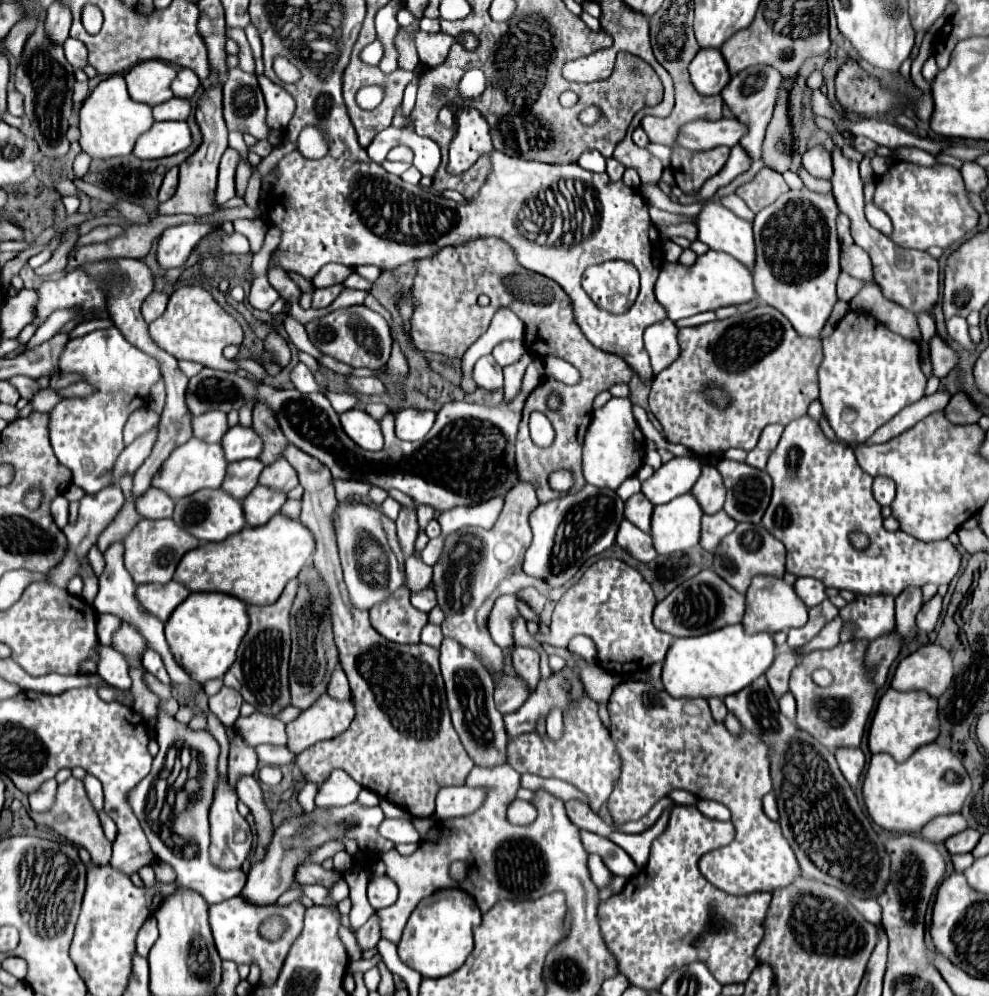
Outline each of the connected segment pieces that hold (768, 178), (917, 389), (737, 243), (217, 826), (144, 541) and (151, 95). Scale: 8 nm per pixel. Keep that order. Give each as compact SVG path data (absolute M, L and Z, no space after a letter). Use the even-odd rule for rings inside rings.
M763 167L749 183L737 187L737 195L749 205L753 213L759 213L763 207L771 205L779 195L787 191L787 183L777 171Z
M849 311L837 323L835 331L827 339L823 339L823 361L819 365L819 401L837 437L849 445L867 441L903 407L919 401L925 395L925 383L927 377L923 375L919 365L919 345L893 333L885 323L877 321L867 311Z
M705 201L697 221L699 239L715 251L725 251L741 261L749 271L755 267L755 243L749 221L739 219L721 203Z
M221 779L217 783L217 793L215 801L209 811L209 821L211 821L211 847L209 847L209 859L215 867L231 871L231 869L241 869L243 861L247 859L253 843L253 835L249 829L249 823L239 815L237 811L237 795L235 791L225 785Z
M141 519L133 527L133 531L125 537L123 545L125 545L125 567L131 573L135 585L169 583L181 557L187 551L199 547L199 539L195 539L193 535L187 535L187 531L175 527L175 523L171 519L161 519L161 521Z
M141 61L125 73L129 97L139 103L159 105L173 97L171 81L175 79L175 67L163 61Z

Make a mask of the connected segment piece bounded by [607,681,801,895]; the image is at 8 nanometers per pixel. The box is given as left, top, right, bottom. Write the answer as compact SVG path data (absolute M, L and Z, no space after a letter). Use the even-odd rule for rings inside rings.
M623 681L623 683L619 683L619 685L613 689L613 693L611 693L611 697L609 697L609 719L611 719L609 735L611 735L611 739L613 739L613 743L615 743L615 749L617 749L619 759L621 759L621 773L619 773L619 779L617 779L617 783L615 783L615 787L613 787L613 793L611 793L609 801L607 801L609 815L611 815L611 819L613 819L615 825L623 825L623 823L627 823L627 821L637 821L637 819L641 819L659 799L667 797L669 791L683 789L683 791L689 791L689 793L697 795L699 799L713 799L713 801L723 803L723 805L731 811L731 817L733 817L733 825L735 825L735 831L737 831L735 839L733 839L727 847L715 849L715 851L707 853L707 855L699 861L701 873L703 873L715 887L719 887L719 889L723 889L723 891L727 891L727 893L733 893L733 895L747 895L747 893L753 893L753 891L773 891L775 887L785 887L787 883L791 883L791 879L795 879L795 875L801 873L801 871L799 871L799 865L795 863L795 855L793 855L787 839L783 839L783 833L781 833L779 823L771 821L771 819L763 813L763 807L761 807L763 795L767 795L767 793L771 791L771 777L769 777L769 757L767 757L769 747L767 747L759 737L753 737L753 735L751 735L749 731L745 731L745 729L743 729L741 737L733 737L733 735L725 729L725 725L713 721L711 711L709 711L709 705L707 705L707 699L685 699L685 697L683 697L683 699L675 699L675 697L671 697L665 689L657 689L657 687L647 685L647 683L643 683L643 681Z

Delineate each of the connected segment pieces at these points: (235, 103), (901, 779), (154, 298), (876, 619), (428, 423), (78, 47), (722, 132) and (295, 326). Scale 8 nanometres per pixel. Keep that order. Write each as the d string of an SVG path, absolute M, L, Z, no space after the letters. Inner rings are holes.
M239 67L229 69L229 77L223 85L223 117L229 131L267 139L269 127L265 125L263 93L257 79Z
M937 743L919 747L907 761L897 763L887 753L871 757L863 779L863 801L871 819L889 833L919 833L937 815L959 813L963 799L971 791L971 779L963 763Z
M151 293L145 301L143 301L143 307L141 307L141 313L143 313L143 319L147 323L155 321L167 307L167 295L165 293Z
M855 595L855 601L847 603L841 609L841 617L845 621L851 621L857 625L855 639L873 641L875 637L879 637L895 627L895 599L891 595Z
M399 409L395 413L395 435L401 441L419 441L435 423L435 411Z
M67 39L63 43L63 51L65 51L65 57L75 69L81 69L87 65L87 49L83 47L83 43L79 43L77 39Z
M719 119L719 121L691 121L681 129L677 139L679 145L691 151L705 151L717 145L733 147L747 133L747 125L739 119Z
M287 313L283 325L285 325L285 331L289 333L290 340L295 347L301 349L301 351L305 351L305 353L309 353L309 355L313 355L315 359L321 357L321 353L319 353L319 351L313 347L313 343L307 339L305 327L303 327L291 313Z

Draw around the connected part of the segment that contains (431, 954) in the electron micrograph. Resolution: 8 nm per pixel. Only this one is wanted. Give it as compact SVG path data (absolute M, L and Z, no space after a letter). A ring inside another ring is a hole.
M439 889L423 899L411 913L403 937L397 943L401 961L423 977L445 977L457 971L473 949L473 927L481 923L475 899L463 889Z

